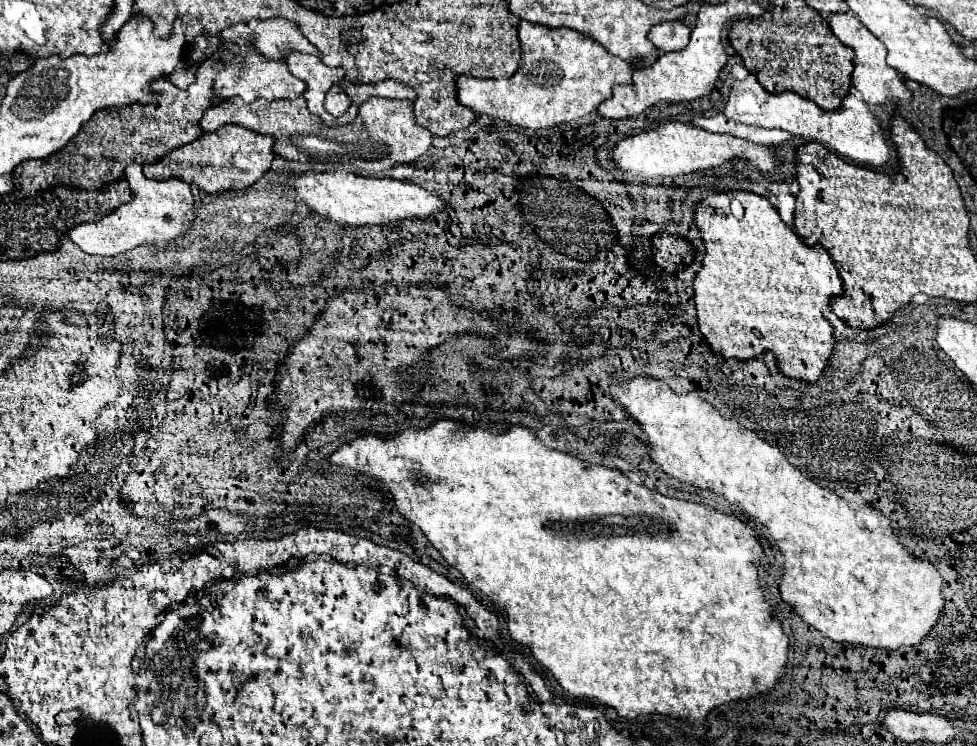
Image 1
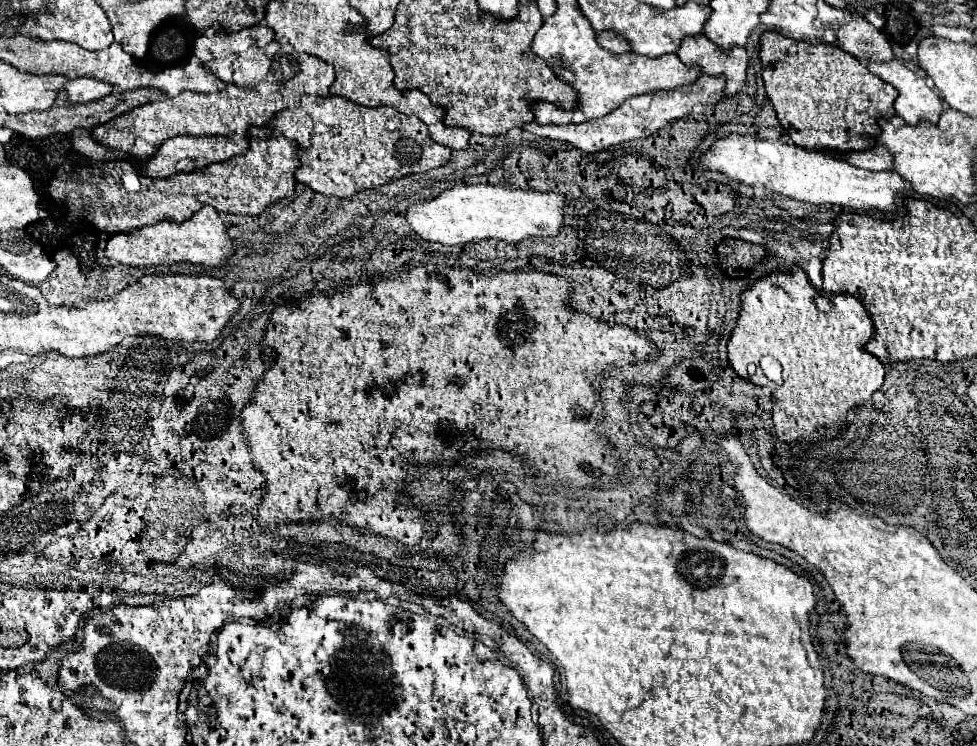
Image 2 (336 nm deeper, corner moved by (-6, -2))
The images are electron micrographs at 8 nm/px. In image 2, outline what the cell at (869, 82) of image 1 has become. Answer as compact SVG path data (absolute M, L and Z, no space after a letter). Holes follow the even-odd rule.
M896 60L866 62L866 68L898 90L894 110L896 116L900 116L906 124L916 126L920 120L928 120L932 124L938 122L940 114L944 112L942 100L932 88L928 88L920 74L912 72Z

